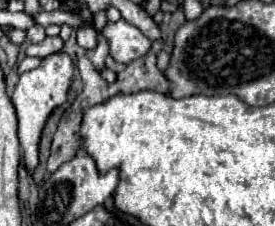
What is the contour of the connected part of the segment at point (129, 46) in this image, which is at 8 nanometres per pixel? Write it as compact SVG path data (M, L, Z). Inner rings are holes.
M124 19L114 23L108 21L100 33L108 41L110 57L116 63L126 65L150 51L150 39L138 27L126 23Z

